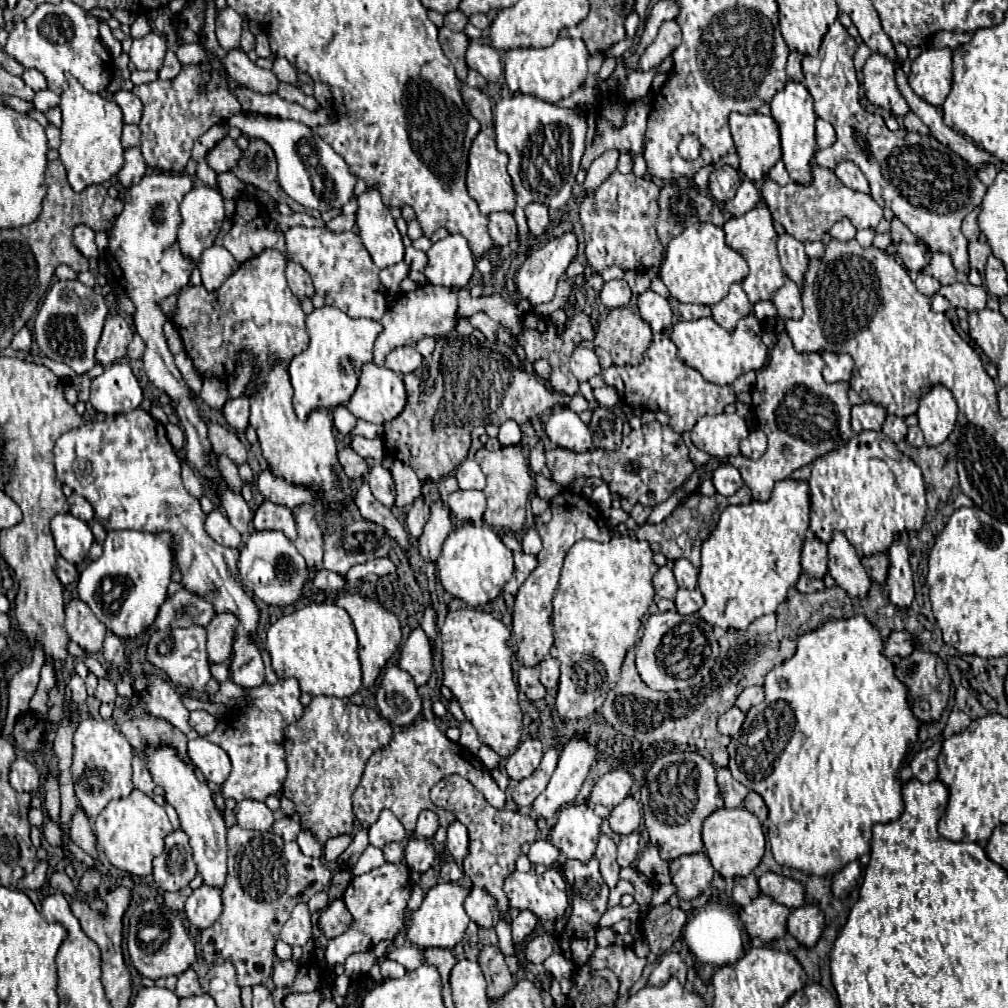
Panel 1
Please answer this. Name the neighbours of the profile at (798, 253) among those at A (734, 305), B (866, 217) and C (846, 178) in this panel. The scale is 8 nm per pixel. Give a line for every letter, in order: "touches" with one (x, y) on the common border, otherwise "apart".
A: apart
B: touches (794, 237)
C: apart

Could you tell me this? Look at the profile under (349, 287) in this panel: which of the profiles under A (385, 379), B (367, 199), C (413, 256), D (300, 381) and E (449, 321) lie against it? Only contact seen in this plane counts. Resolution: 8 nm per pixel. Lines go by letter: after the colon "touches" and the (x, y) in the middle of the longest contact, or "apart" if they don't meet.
A: apart
B: touches (368, 252)
C: apart
D: touches (349, 315)
E: touches (384, 313)

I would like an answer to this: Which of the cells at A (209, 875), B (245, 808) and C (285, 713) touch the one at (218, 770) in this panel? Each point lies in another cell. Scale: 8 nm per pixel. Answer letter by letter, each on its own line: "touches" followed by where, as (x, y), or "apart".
A: touches (200, 775)
B: apart
C: touches (225, 753)

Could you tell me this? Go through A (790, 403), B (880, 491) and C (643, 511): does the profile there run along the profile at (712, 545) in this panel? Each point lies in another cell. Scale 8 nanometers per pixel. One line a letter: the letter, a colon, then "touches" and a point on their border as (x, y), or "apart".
A: touches (771, 490)
B: touches (810, 507)
C: apart

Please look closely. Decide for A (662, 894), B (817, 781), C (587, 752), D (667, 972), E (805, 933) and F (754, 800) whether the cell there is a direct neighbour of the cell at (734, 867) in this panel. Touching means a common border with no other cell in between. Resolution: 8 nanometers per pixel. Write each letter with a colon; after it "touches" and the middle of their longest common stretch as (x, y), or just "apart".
A: apart
B: touches (765, 832)
C: apart
D: apart
E: apart
F: touches (754, 815)

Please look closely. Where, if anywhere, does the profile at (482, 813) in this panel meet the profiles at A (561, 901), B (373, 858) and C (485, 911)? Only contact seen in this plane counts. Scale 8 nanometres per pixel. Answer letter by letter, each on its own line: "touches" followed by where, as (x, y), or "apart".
A: touches (504, 891)
B: apart
C: touches (490, 894)

